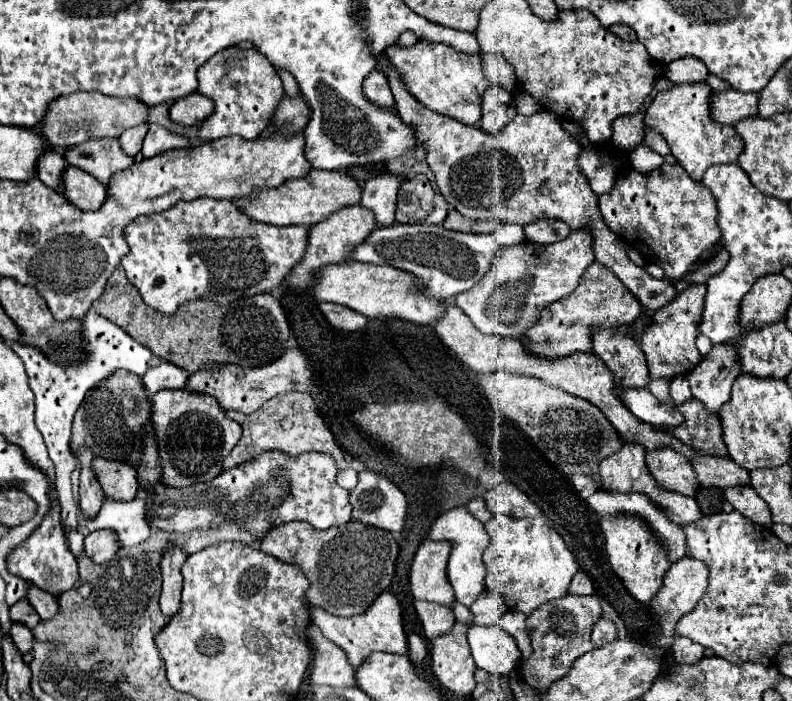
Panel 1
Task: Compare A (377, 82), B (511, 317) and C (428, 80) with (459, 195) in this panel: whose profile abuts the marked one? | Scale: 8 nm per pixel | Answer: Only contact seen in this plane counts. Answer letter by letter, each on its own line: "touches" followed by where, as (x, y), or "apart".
A: touches (389, 87)
B: touches (591, 239)
C: touches (423, 104)

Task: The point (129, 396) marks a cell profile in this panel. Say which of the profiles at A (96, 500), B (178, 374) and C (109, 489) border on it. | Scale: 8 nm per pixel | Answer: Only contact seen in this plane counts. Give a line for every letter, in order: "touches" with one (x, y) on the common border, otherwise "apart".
A: touches (87, 449)
B: touches (145, 388)
C: touches (117, 461)

